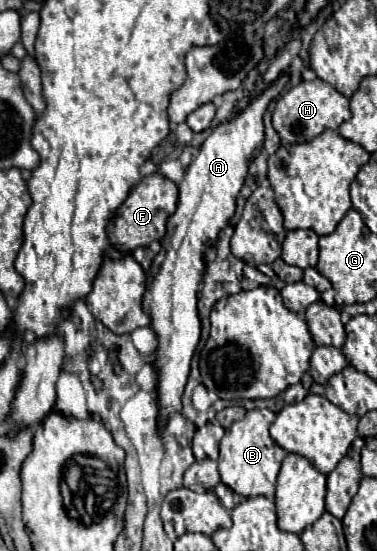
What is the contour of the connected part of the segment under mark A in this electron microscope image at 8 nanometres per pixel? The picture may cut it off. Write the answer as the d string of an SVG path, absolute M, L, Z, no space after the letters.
M282 74L258 98L254 98L252 104L244 108L244 112L222 122L204 140L198 156L192 160L184 180L178 186L178 208L166 222L162 250L152 262L144 294L144 310L152 316L150 328L154 328L160 342L156 352L158 394L164 412L164 420L160 420L160 424L166 424L170 412L182 408L180 398L190 374L190 360L200 340L200 318L196 312L196 294L204 272L204 260L200 260L200 252L204 252L204 244L208 244L208 240L218 238L220 230L234 216L236 196L248 174L248 164L260 154L264 144L262 114L266 112L270 100L282 92L286 82L288 76Z

